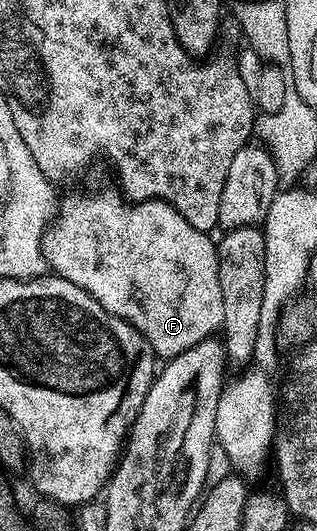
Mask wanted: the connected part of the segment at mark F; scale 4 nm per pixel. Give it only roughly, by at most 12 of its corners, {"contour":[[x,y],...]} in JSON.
{"contour":[[63,196],[55,274],[167,361],[224,326],[216,243],[160,199]]}

